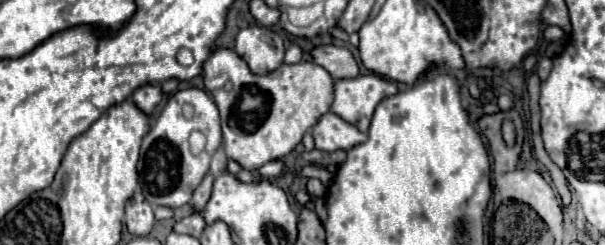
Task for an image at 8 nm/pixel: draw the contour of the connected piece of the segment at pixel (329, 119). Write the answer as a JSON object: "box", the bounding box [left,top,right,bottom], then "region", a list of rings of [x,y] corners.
{"box":[312,111,366,151],"region":[[[332,111],[322,115],[320,121],[312,127],[312,137],[316,141],[316,149],[322,151],[338,151],[338,149],[348,151],[354,145],[366,141],[364,133],[360,133],[354,125],[346,123]]]}

